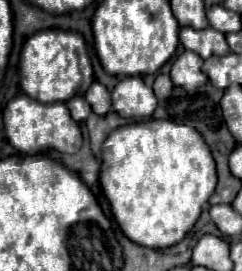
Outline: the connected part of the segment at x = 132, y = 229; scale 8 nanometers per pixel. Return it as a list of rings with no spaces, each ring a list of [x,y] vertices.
[[[172,120],[116,128],[102,146],[102,162],[100,186],[120,230],[134,244],[154,250],[178,244],[216,188],[214,160],[200,132]]]

